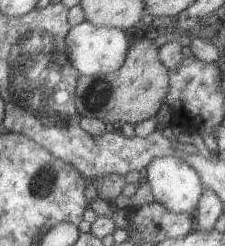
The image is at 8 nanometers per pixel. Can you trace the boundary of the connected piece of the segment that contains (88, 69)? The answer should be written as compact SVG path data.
M84 20L73 25L66 36L68 55L71 64L82 76L107 74L120 69L124 63L132 37L120 28L97 26L91 21Z

